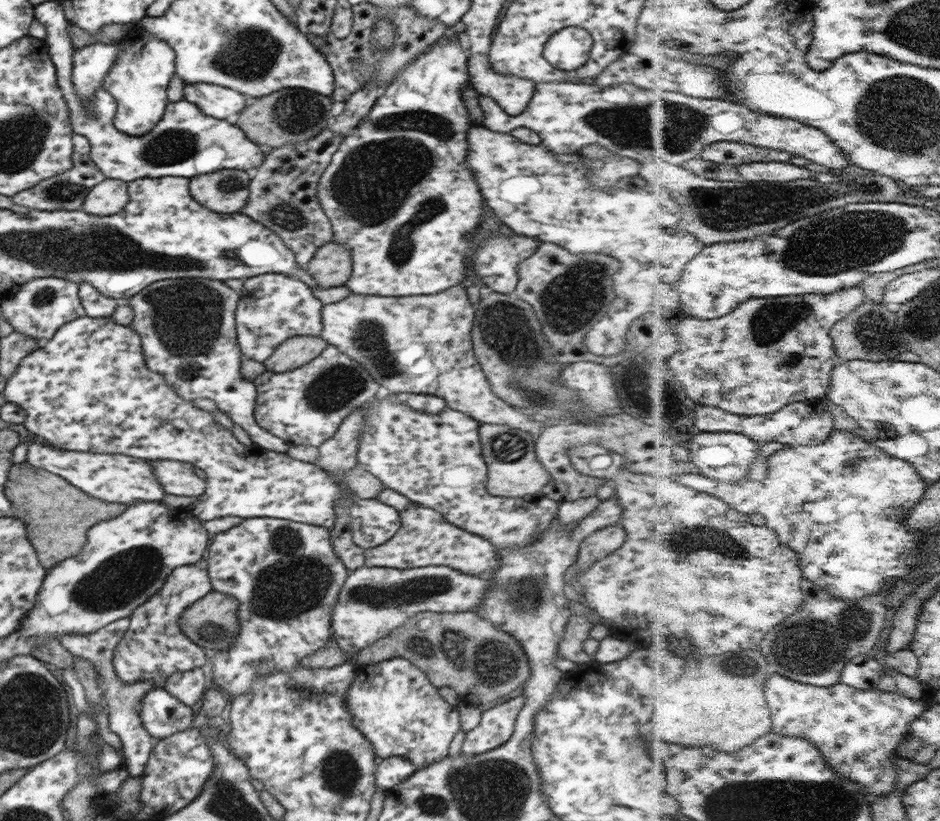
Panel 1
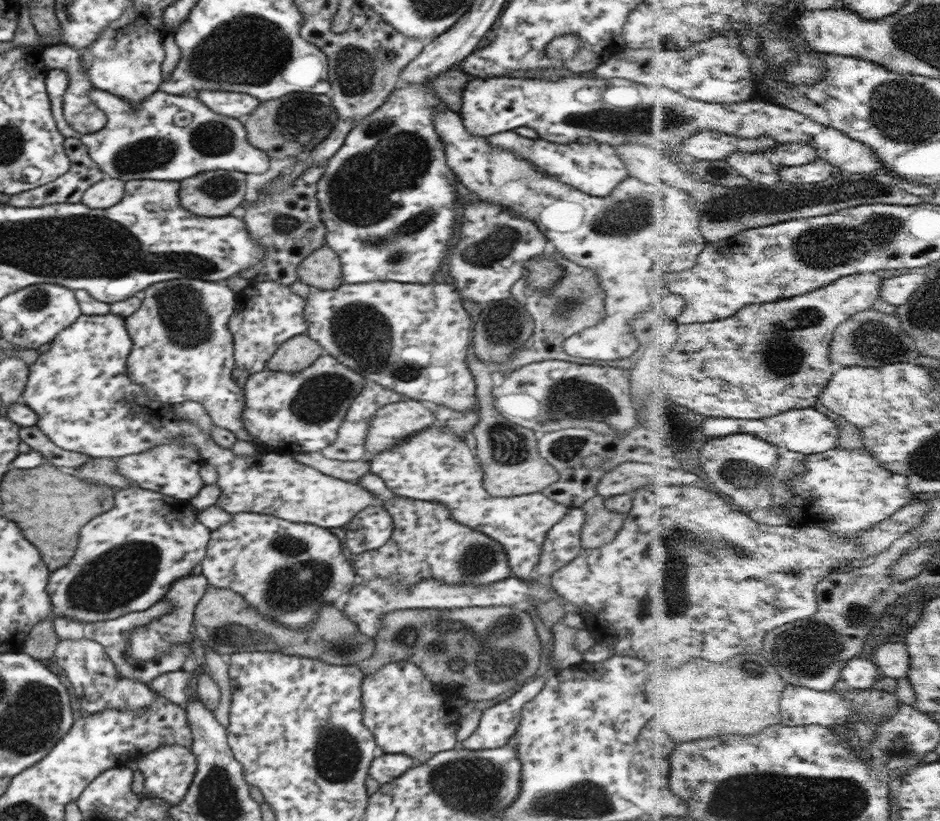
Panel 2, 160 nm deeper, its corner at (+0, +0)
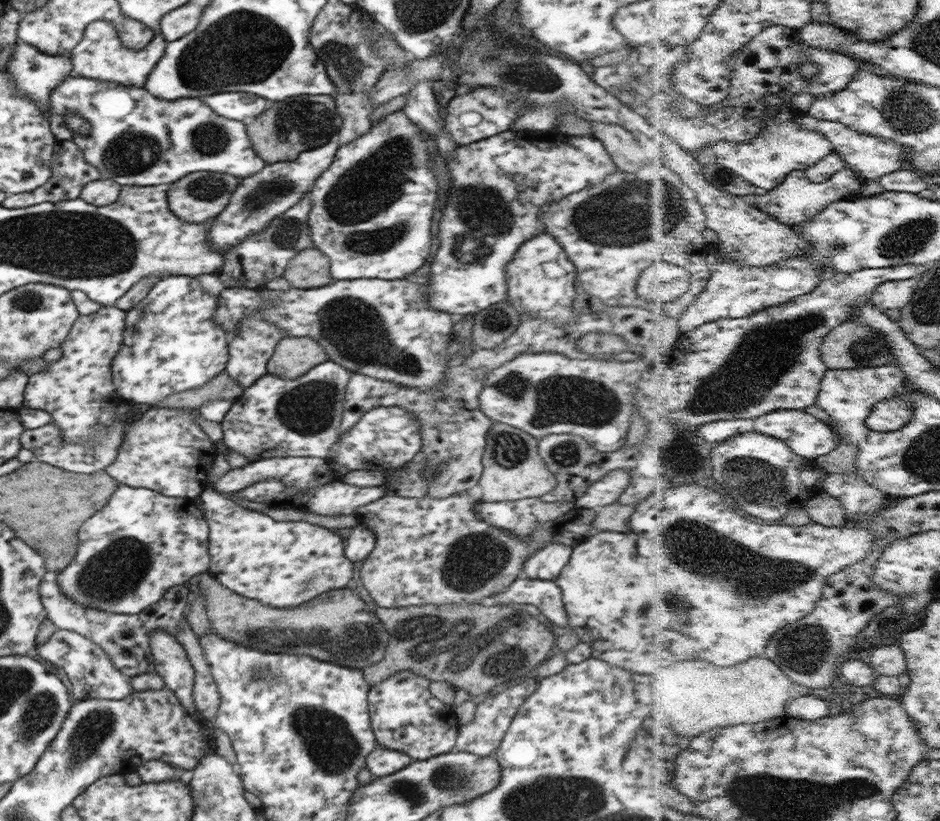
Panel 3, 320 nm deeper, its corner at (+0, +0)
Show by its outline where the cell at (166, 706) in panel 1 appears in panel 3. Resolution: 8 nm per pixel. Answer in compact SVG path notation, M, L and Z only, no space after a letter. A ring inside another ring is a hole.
M57 629L52 636L49 636L45 644L39 644L33 649L33 652L51 662L52 665L63 669L63 674L69 679L72 688L69 694L76 701L83 699L121 700L133 692L129 685L130 678L121 675L113 667L111 660L103 650L97 644L91 643L76 633Z

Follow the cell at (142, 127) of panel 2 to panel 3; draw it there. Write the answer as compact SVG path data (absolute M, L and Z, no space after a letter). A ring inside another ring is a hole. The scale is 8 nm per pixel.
M66 76L49 95L50 114L48 124L55 141L70 141L83 152L85 162L99 171L100 178L109 179L121 187L151 187L156 184L175 182L178 178L195 171L220 172L231 176L248 177L265 168L267 164L252 150L246 129L241 121L229 120L216 115L201 98L159 100L143 87L126 87L114 82ZM66 112L74 112L89 125L87 134L71 132L65 126Z

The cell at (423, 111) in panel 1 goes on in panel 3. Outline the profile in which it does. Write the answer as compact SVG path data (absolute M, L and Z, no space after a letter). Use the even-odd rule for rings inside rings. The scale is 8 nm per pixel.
M402 110L394 111L386 115L377 122L370 122L370 129L367 133L357 137L357 139L347 143L347 145L337 148L331 165L322 172L312 184L309 191L311 199L310 209L307 213L308 238L313 243L313 249L320 250L329 259L329 275L335 281L353 279L381 279L395 280L403 279L403 276L412 274L425 261L428 260L429 246L431 246L431 216L433 216L433 206L437 202L436 191L439 191L436 181L429 168L427 168L427 149L425 142L420 137L421 129L402 113Z

